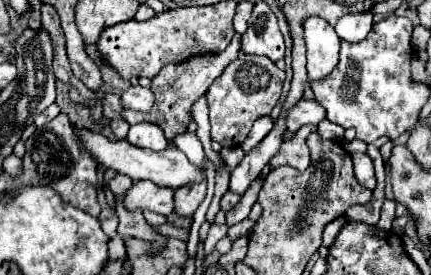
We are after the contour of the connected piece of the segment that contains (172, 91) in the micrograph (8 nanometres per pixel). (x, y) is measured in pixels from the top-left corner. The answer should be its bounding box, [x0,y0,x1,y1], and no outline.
[121,34,241,144]

